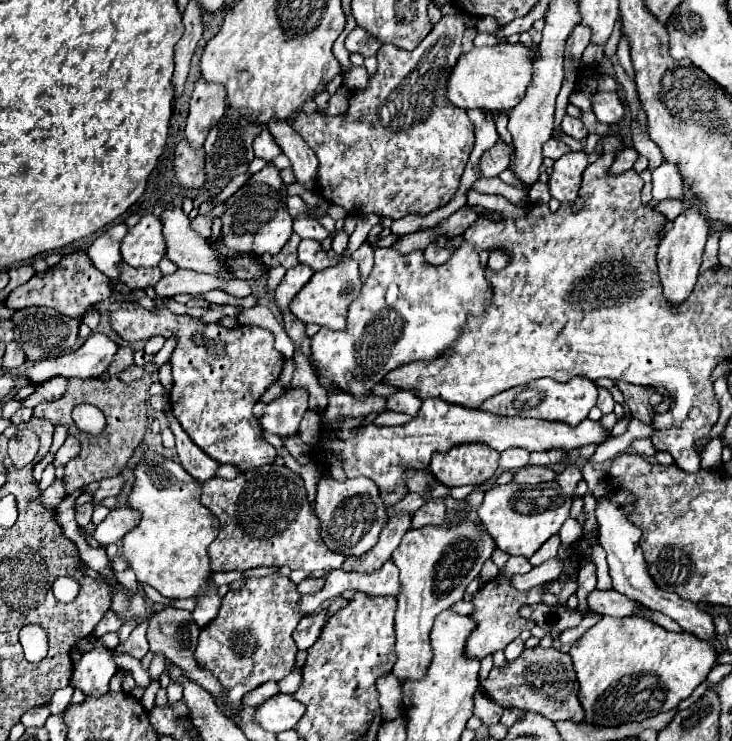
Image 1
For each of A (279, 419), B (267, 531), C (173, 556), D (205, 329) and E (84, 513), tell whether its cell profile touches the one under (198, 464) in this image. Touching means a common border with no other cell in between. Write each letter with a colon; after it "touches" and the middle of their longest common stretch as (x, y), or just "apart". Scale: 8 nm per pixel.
A: apart
B: touches (207, 479)
C: touches (189, 473)
D: touches (192, 440)
E: apart

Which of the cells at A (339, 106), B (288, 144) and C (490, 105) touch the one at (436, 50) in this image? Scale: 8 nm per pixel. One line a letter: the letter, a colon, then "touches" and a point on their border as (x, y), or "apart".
A: touches (338, 114)
B: touches (311, 148)
C: touches (446, 87)

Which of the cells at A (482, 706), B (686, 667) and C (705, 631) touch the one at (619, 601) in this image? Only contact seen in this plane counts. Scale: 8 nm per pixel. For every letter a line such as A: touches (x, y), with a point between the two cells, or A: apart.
A: apart
B: touches (617, 617)
C: touches (627, 596)

